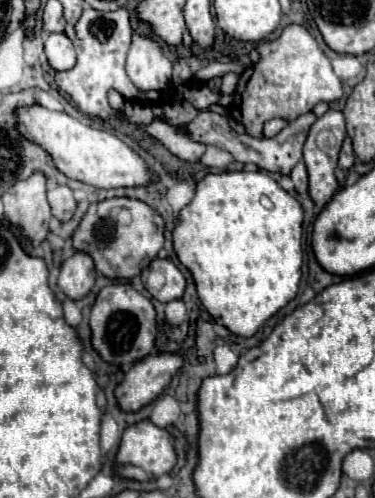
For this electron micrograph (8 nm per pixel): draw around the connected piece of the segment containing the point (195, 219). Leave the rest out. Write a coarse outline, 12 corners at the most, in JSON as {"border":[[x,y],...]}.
{"border":[[206,175],[174,251],[216,323],[252,337],[302,279],[296,197]]}

